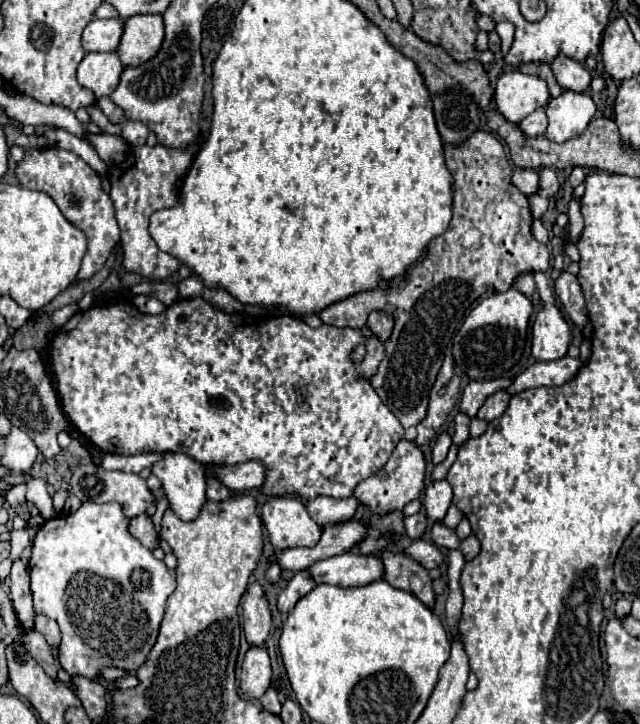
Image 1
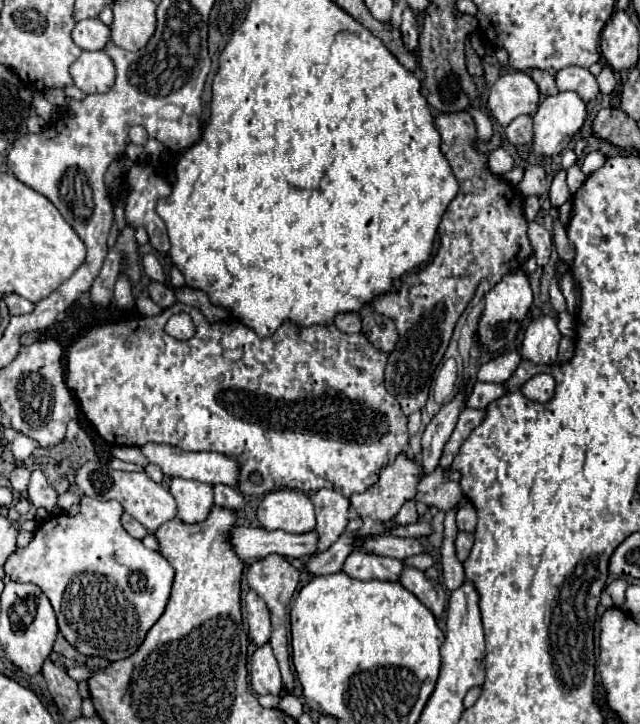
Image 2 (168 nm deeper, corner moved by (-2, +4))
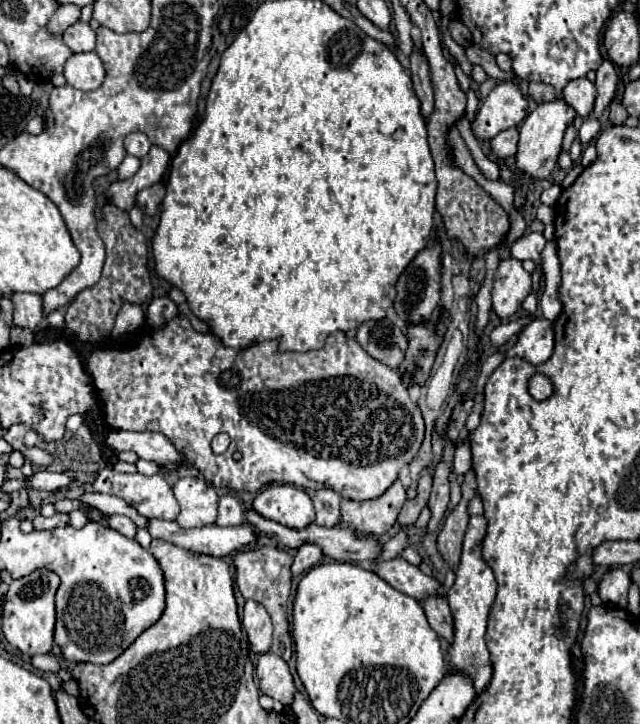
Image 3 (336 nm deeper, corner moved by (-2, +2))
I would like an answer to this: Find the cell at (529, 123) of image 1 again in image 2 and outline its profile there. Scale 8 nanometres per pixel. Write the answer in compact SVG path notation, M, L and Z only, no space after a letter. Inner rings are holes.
M521 115L521 117L513 119L511 125L505 129L505 135L517 147L531 143L533 141L533 117Z

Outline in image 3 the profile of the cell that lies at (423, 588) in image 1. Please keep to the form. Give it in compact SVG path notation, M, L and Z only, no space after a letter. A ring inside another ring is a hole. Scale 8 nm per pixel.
M429 597L421 605L423 605L427 621L435 629L435 633L451 643L453 641L453 619L451 619L451 609L449 609L445 597Z

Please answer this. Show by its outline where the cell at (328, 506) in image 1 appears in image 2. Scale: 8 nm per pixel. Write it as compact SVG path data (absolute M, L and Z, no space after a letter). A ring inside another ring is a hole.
M321 489L317 493L311 495L313 507L315 507L315 515L317 515L317 527L315 531L319 533L321 541L319 541L319 551L325 551L329 545L333 545L339 535L345 531L349 519L349 499L337 491L337 489Z

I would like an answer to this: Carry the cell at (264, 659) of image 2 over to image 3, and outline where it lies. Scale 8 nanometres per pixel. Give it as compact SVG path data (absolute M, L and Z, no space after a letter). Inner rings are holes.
M275 653L259 655L257 679L259 679L259 687L265 695L271 695L273 699L281 701L283 705L293 703L295 683L293 683L289 665L279 655L275 655Z

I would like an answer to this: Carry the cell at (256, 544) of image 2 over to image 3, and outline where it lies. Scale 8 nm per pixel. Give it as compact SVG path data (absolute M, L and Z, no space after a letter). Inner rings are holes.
M147 519L147 531L151 537L169 541L181 549L213 557L225 557L255 543L255 529L249 523L239 527L205 525L201 529L181 529L175 521Z

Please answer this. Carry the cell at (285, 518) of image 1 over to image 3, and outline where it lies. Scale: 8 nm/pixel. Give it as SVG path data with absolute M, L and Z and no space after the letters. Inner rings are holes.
M269 485L253 499L253 509L287 527L307 527L315 521L315 509L305 489L295 485Z

